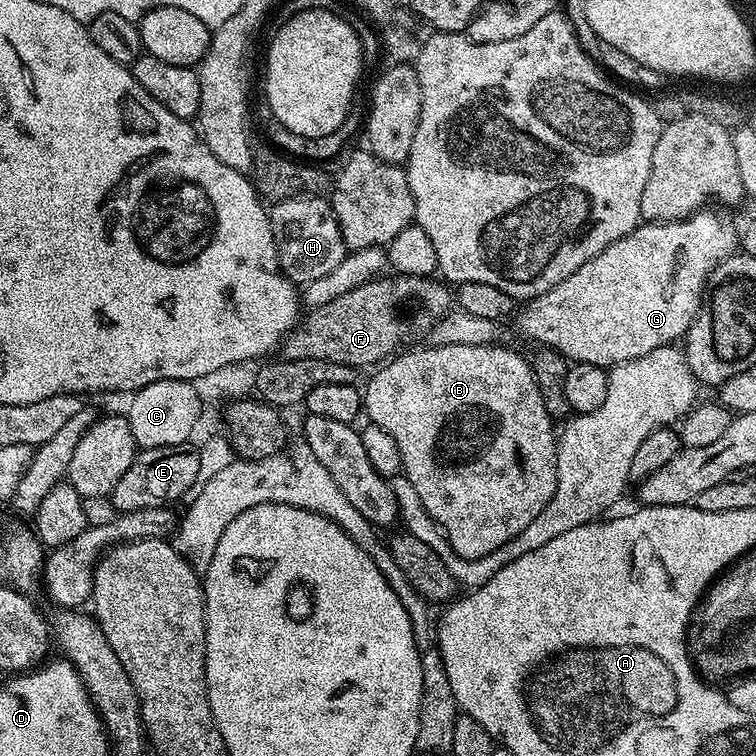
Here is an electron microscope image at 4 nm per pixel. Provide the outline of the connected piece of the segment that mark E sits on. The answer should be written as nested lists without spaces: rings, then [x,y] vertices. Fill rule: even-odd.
[[[189,443],[178,446],[158,446],[137,451],[134,462],[130,462],[130,470],[118,478],[118,486],[114,486],[111,502],[117,513],[133,512],[143,508],[162,508],[172,506],[179,501],[180,496],[195,482],[198,473],[199,454]]]

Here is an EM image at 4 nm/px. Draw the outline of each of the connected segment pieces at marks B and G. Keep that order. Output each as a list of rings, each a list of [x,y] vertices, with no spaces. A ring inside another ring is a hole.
[[[436,344],[431,347],[413,347],[411,350],[401,351],[383,366],[377,367],[373,371],[377,372],[369,378],[368,385],[363,385],[362,408],[371,423],[382,426],[382,430],[386,430],[386,434],[390,434],[394,442],[398,442],[398,454],[402,454],[402,475],[410,478],[414,490],[418,490],[426,514],[430,514],[433,522],[440,527],[453,550],[462,558],[477,560],[486,554],[494,554],[494,550],[506,546],[506,542],[522,534],[522,530],[526,530],[526,526],[530,526],[530,522],[534,522],[534,518],[538,518],[538,514],[546,510],[550,498],[554,498],[554,490],[558,482],[556,469],[558,432],[546,406],[542,406],[542,394],[538,390],[538,382],[534,378],[531,363],[527,359],[523,360],[518,353],[511,352],[508,348],[500,348],[501,346],[496,344],[482,346]]]
[[[701,210],[686,220],[637,224],[630,234],[606,246],[602,254],[594,254],[590,262],[582,262],[570,278],[527,301],[515,313],[517,330],[526,339],[560,352],[569,362],[593,364],[605,370],[614,364],[642,358],[650,350],[675,345],[697,323],[696,315],[699,312],[701,315],[713,270],[738,248],[738,228],[724,213],[727,211],[712,211]]]

